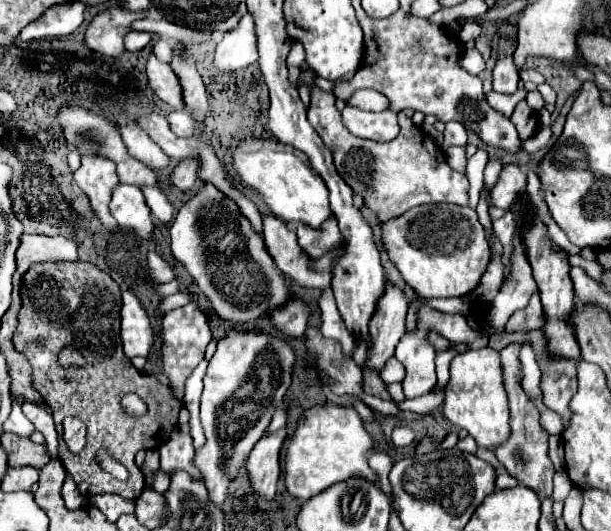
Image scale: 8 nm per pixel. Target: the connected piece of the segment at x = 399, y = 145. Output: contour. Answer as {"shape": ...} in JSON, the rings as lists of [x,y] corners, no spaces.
{"shape":[[[313,86],[311,90],[311,104],[307,112],[309,112],[311,126],[317,130],[321,140],[333,152],[337,172],[353,188],[353,192],[363,196],[367,206],[377,214],[381,222],[397,218],[421,204],[445,202],[445,204],[467,206],[469,202],[467,176],[455,172],[447,164],[439,146],[435,146],[435,142],[421,128],[417,128],[411,122],[411,118],[405,116],[405,112],[397,114],[401,126],[399,136],[383,144],[373,140],[363,140],[351,134],[341,122],[341,112],[335,106],[333,92],[325,92],[319,86]]]}

